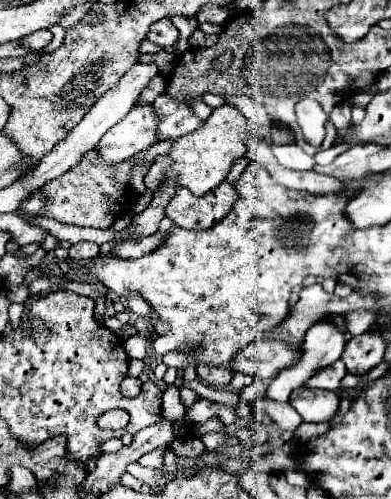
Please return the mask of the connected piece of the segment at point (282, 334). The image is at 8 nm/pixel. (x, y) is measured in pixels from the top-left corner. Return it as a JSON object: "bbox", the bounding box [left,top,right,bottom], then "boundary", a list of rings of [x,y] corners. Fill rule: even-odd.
{"bbox":[269,284,373,340],"boundary":[[[319,284],[307,286],[299,294],[299,302],[293,306],[291,316],[279,324],[275,330],[269,332],[269,338],[283,340],[283,338],[299,338],[303,340],[307,328],[321,320],[323,312],[333,312],[333,314],[343,314],[347,310],[373,310],[373,300],[365,300],[365,296],[357,296],[357,292],[351,292],[347,298],[337,298],[335,294],[327,298],[327,292]]]}

